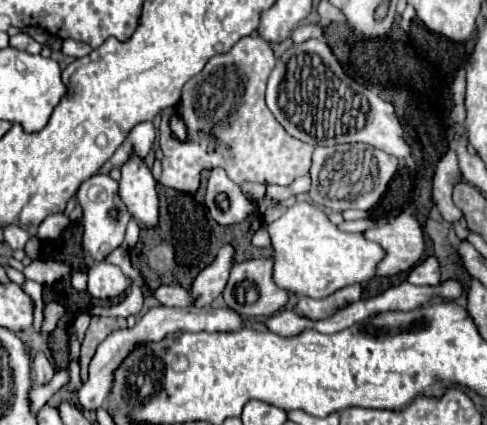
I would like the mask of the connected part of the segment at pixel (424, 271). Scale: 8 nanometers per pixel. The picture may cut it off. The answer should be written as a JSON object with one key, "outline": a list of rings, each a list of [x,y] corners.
{"outline":[[[428,257],[426,261],[418,263],[410,275],[408,283],[412,285],[438,285],[440,283],[440,265],[436,257]]]}

